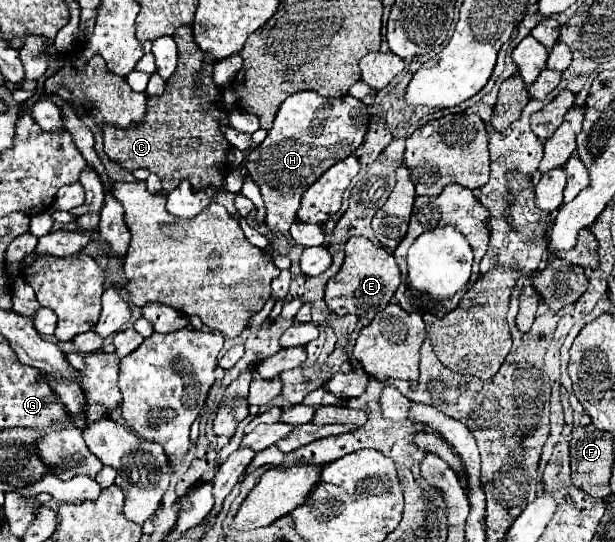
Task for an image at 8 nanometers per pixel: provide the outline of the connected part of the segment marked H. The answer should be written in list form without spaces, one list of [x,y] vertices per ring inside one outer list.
[[[317,92],[289,96],[275,118],[267,138],[247,156],[247,172],[261,188],[267,208],[265,224],[273,234],[287,234],[295,222],[301,196],[325,170],[353,154],[367,134],[367,106],[351,96],[321,98]]]

